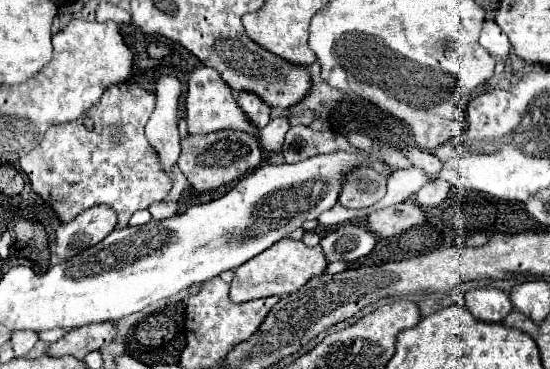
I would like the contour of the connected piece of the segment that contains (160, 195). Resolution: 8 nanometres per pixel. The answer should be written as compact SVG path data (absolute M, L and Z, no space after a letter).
M133 82L113 84L103 92L99 104L85 112L95 122L93 130L85 130L81 118L57 124L45 132L41 140L45 146L37 146L25 154L19 166L29 176L33 190L63 222L73 220L79 212L95 204L107 204L117 212L117 226L125 228L133 212L165 200L171 190L171 180L143 132L153 108L155 96L151 92Z

